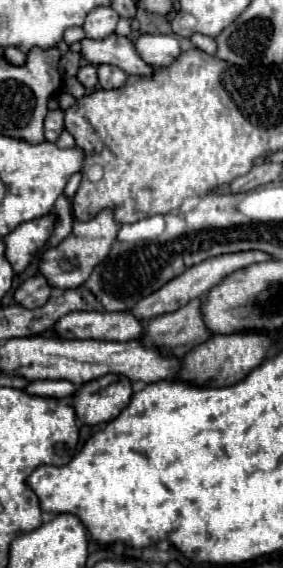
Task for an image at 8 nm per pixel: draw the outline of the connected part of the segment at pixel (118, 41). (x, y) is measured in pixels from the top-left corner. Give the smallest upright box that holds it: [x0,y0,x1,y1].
[81,33,151,75]

